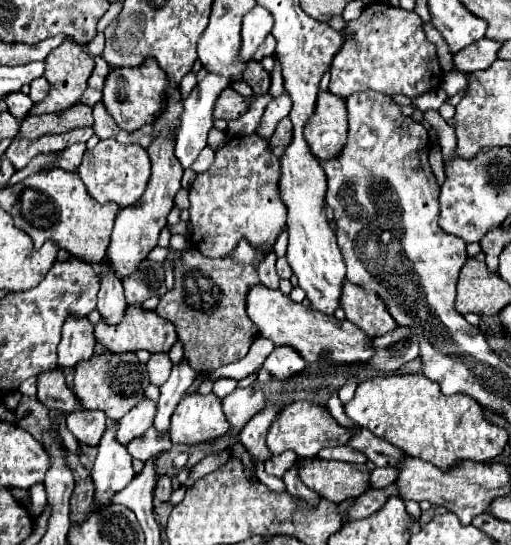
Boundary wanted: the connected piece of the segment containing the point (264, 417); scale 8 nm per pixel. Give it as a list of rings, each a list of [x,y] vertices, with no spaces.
[[[273,406],[265,408],[257,416],[253,416],[239,434],[241,444],[249,450],[251,458],[255,458],[257,462],[265,462],[271,456],[271,452],[265,444],[265,434],[267,434],[267,428],[277,412],[279,412],[279,408],[273,408]]]

